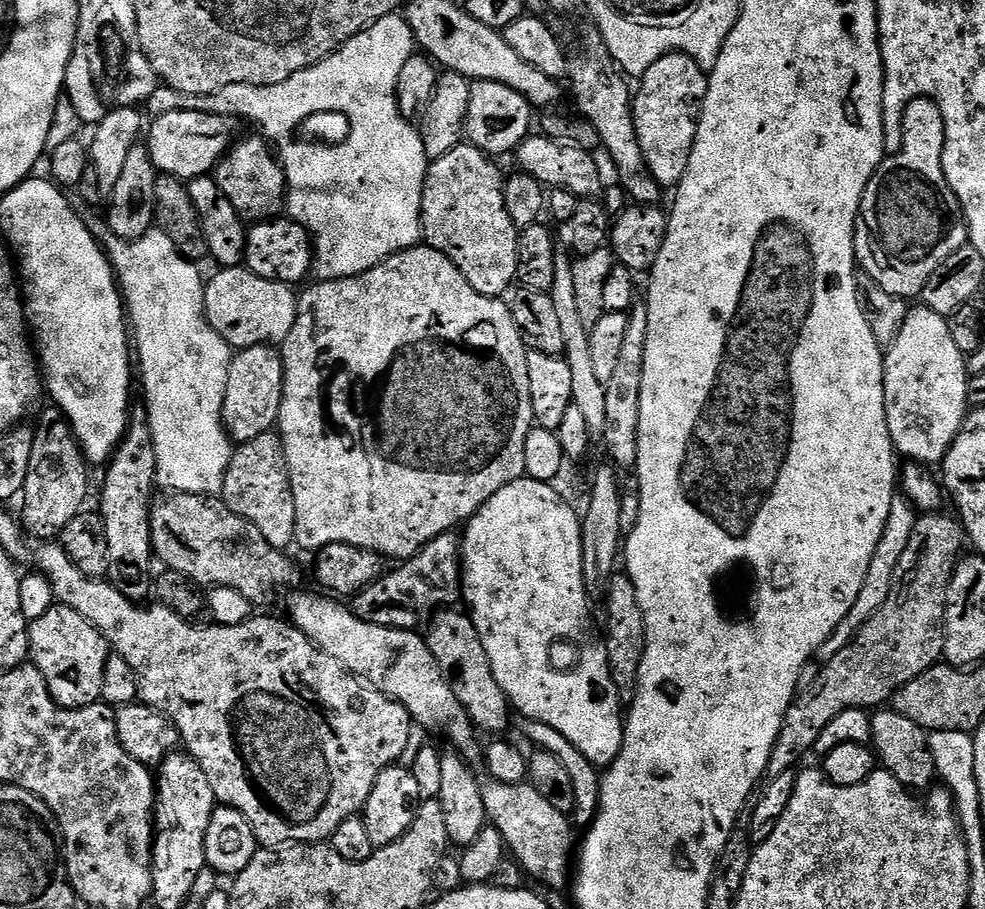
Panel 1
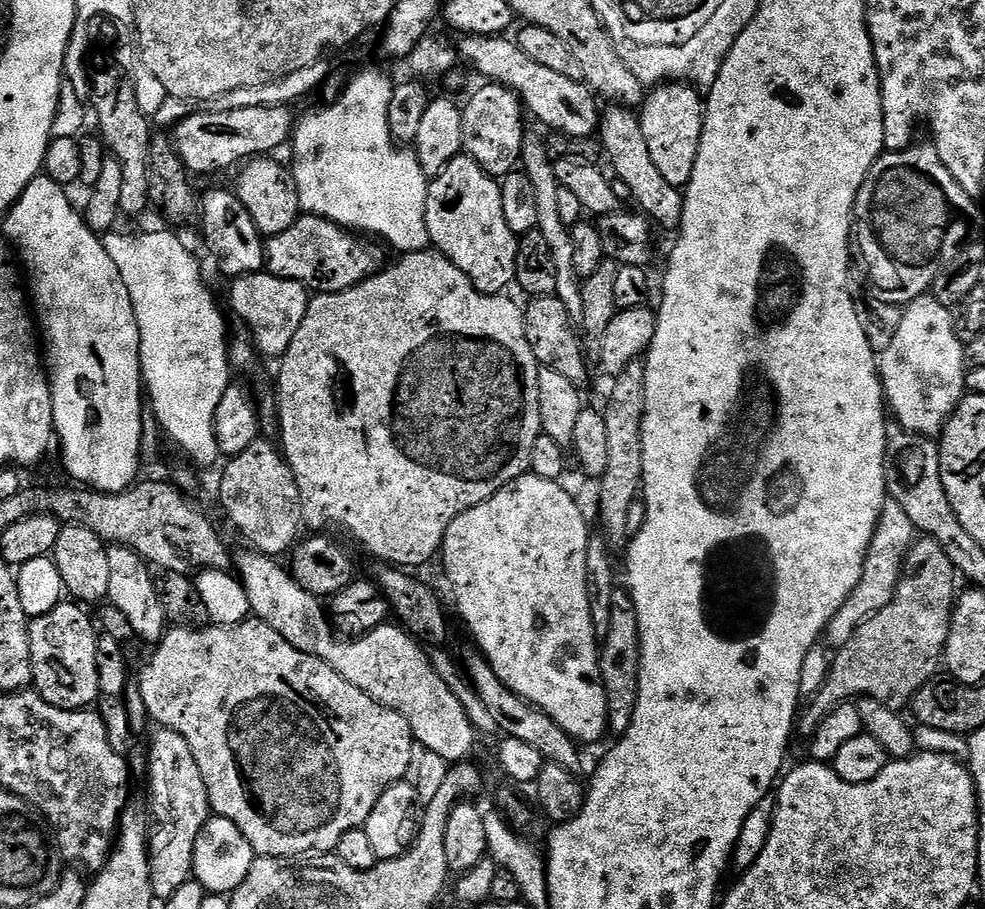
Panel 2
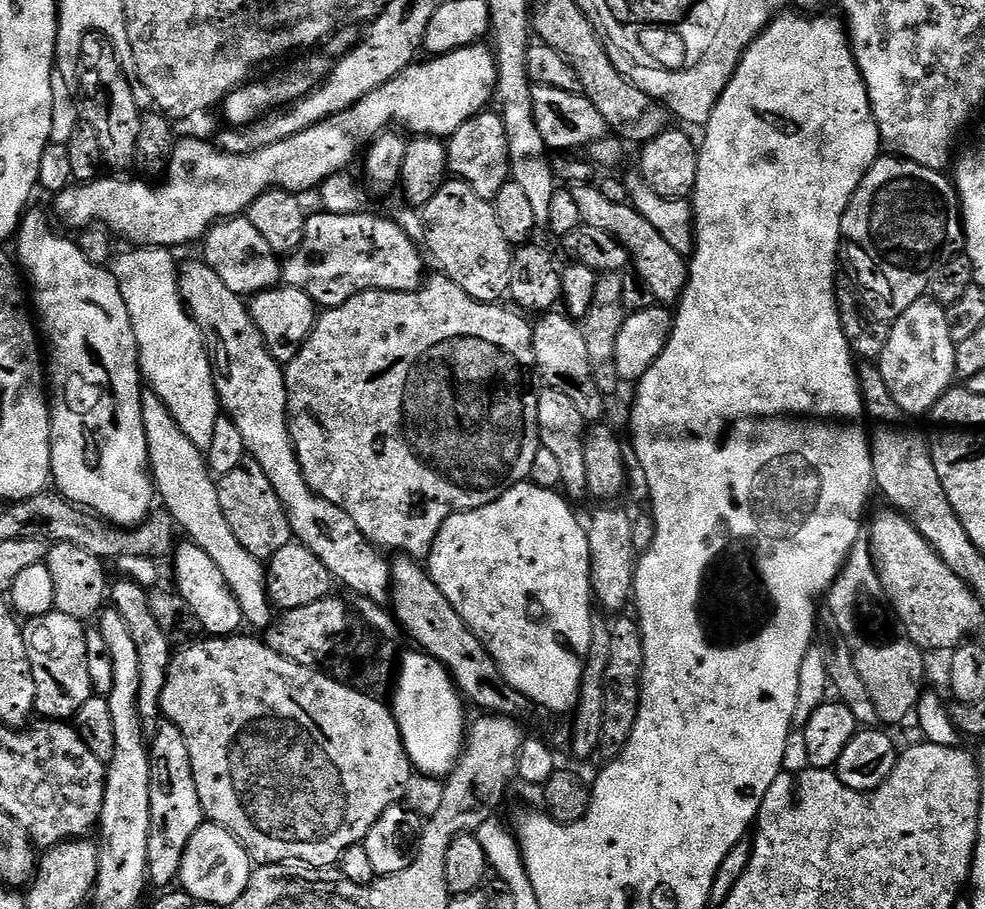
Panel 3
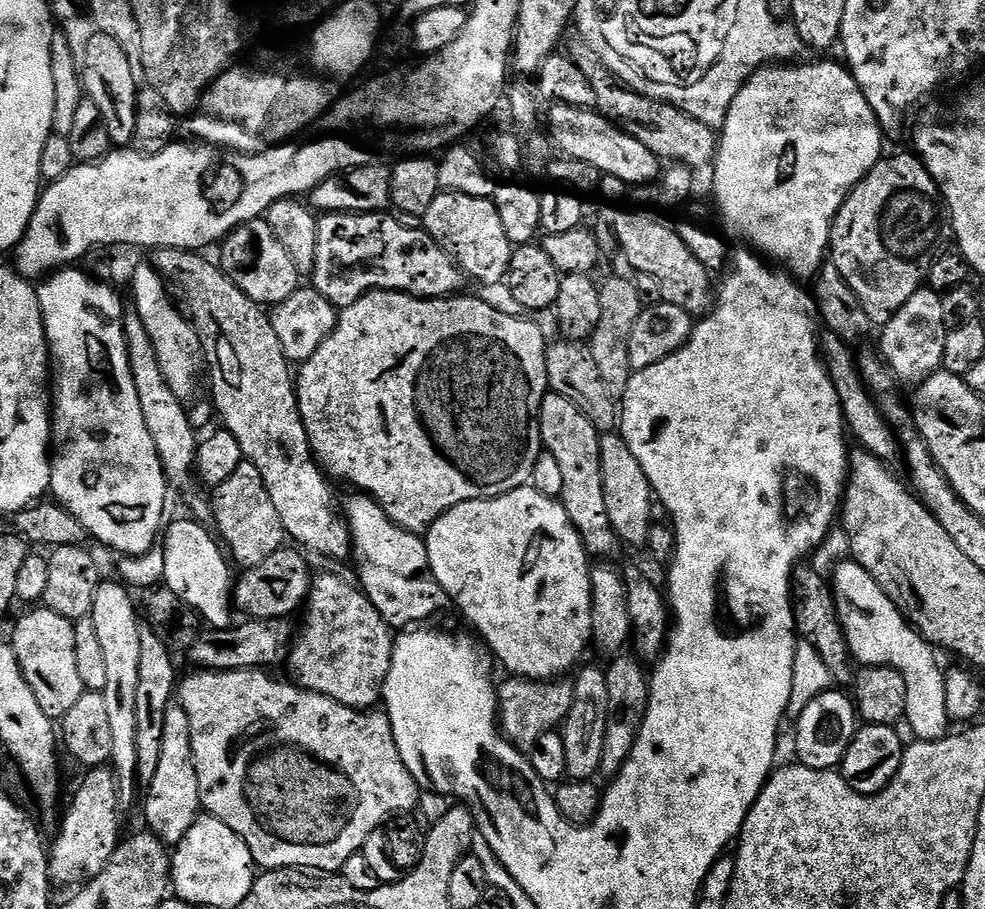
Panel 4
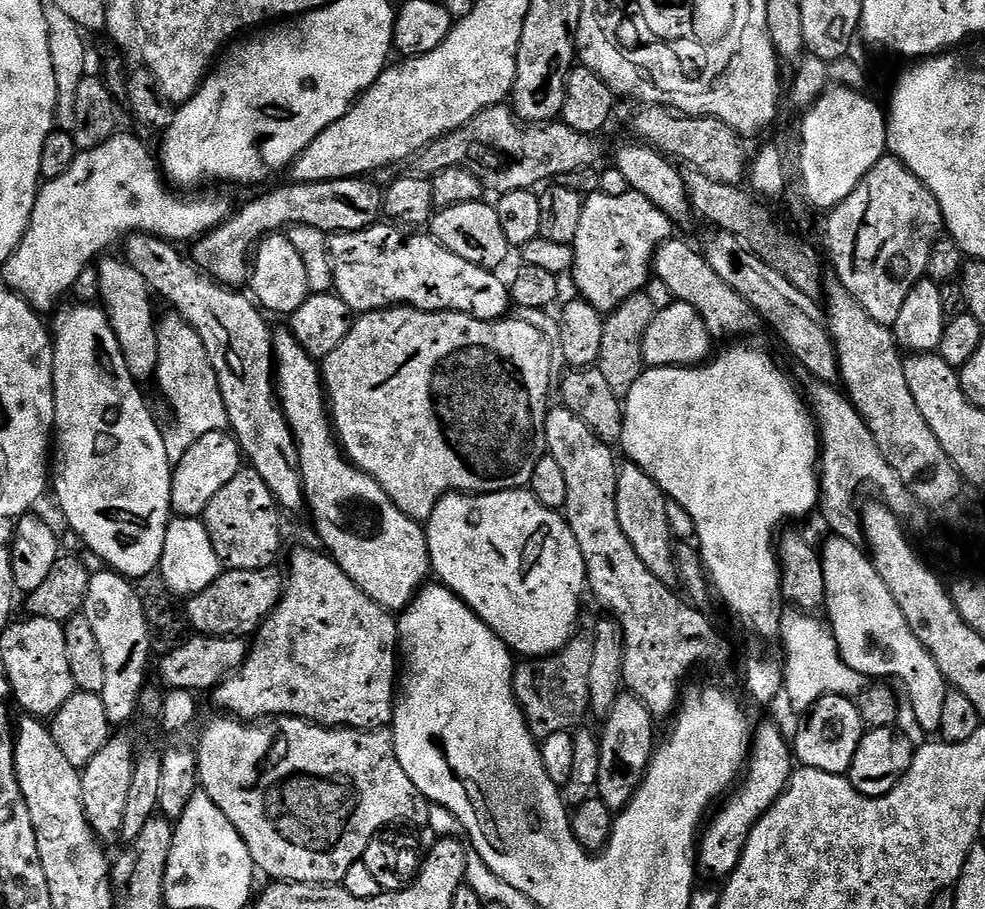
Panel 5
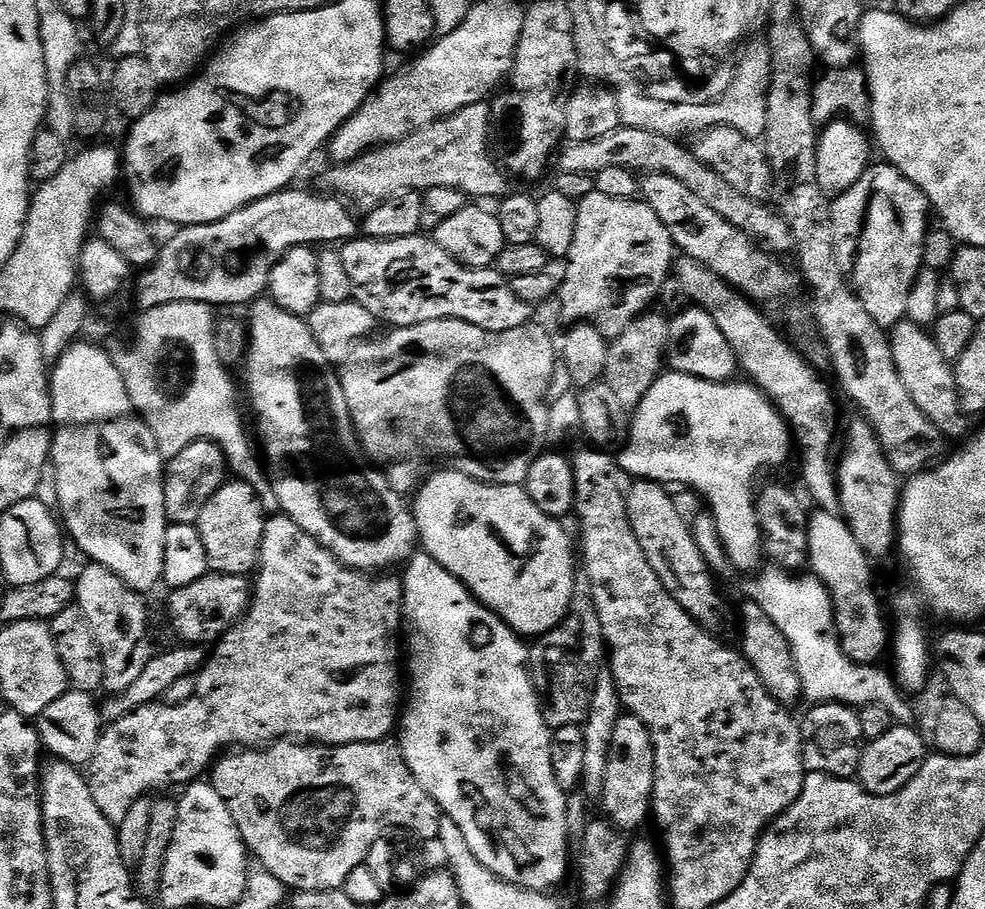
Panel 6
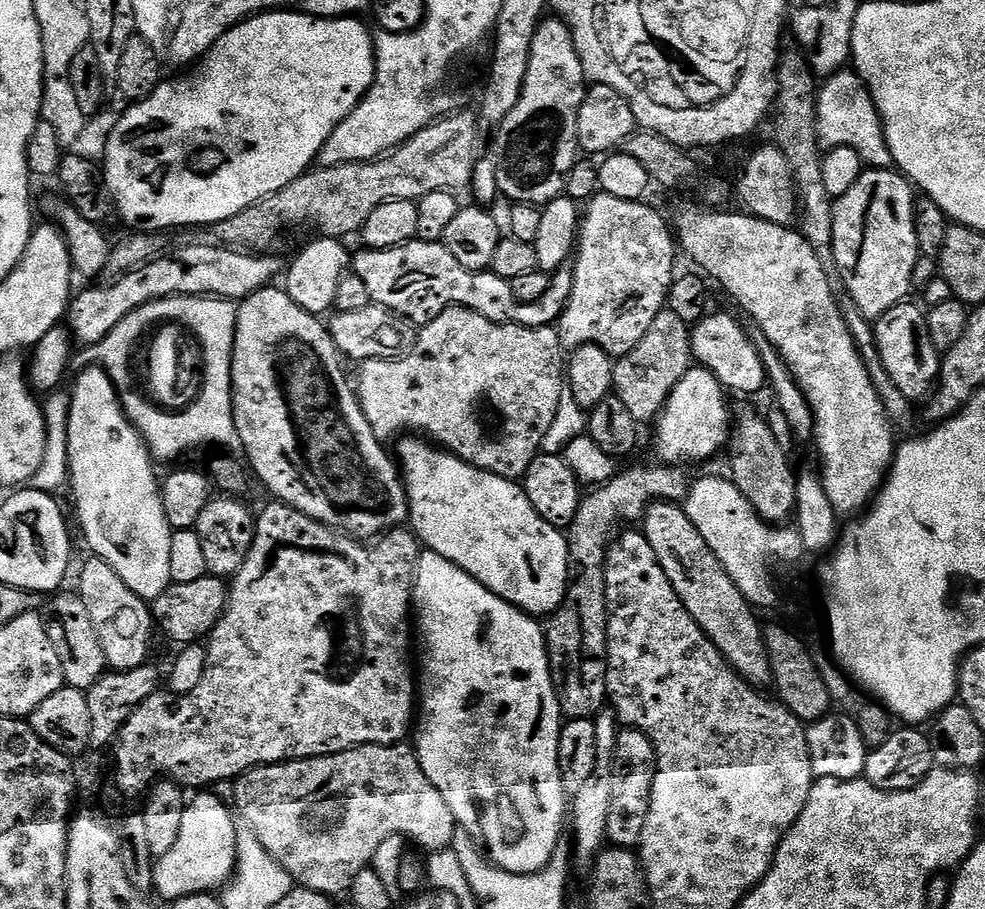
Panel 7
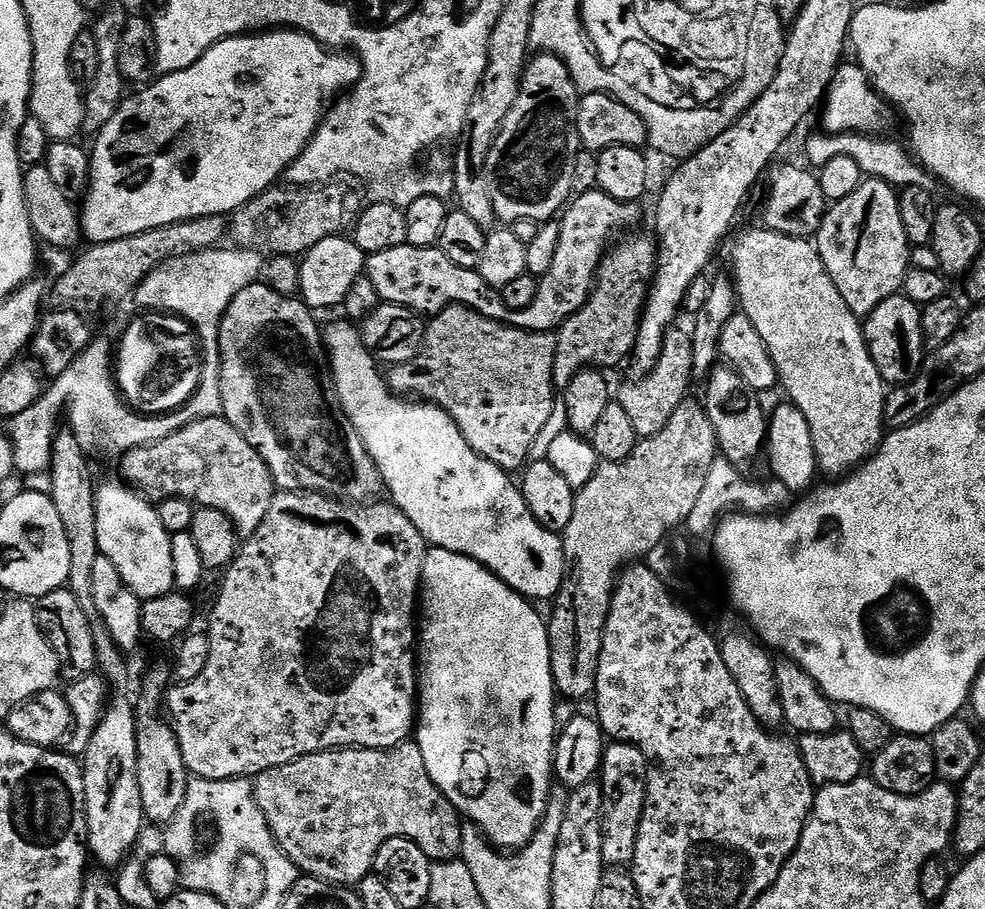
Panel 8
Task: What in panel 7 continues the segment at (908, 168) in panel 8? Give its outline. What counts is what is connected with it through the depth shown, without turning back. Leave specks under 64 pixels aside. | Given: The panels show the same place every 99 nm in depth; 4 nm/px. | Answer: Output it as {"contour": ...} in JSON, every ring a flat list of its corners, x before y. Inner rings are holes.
{"contour":[[843,68,819,85,816,93,816,140,824,150,854,150,861,163,869,169,893,167,892,155,884,136,884,126,872,96,861,77,851,69]]}

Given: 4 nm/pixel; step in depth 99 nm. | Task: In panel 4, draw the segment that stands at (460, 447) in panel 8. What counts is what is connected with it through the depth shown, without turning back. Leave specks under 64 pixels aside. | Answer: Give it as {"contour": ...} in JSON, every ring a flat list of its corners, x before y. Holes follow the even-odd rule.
{"contour":[[525,486,489,500,462,502,429,526,426,543,434,578,508,674,522,680,555,680,581,663,580,655,592,644,592,568,582,538,559,499]]}

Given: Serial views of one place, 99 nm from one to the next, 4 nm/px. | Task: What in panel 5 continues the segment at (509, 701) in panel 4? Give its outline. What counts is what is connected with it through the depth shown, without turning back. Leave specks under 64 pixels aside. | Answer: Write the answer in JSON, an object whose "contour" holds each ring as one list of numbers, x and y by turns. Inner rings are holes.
{"contour":[[577,634,572,637,562,650,558,650,553,656,539,658,524,658,515,665,512,674,512,685,516,700,524,710,524,717,528,723,533,737,543,738,550,734,558,734,575,729,581,723,580,719,590,712,590,665,594,663,594,642,591,638,585,638]]}

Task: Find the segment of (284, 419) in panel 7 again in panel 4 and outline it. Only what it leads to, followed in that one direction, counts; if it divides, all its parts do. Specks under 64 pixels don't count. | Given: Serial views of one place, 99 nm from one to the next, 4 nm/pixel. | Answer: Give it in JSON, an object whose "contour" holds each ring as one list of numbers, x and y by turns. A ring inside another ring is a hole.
{"contour":[[351,495,345,500,343,497,342,511,352,535,352,556,356,560,356,572,360,575,358,584,374,610,382,614,388,627,408,630,423,625,420,624,423,620,449,607,448,595,432,573,425,537,398,526,372,497]]}

